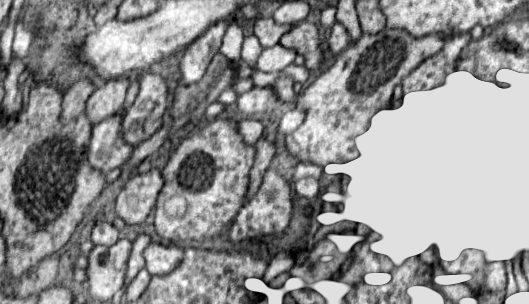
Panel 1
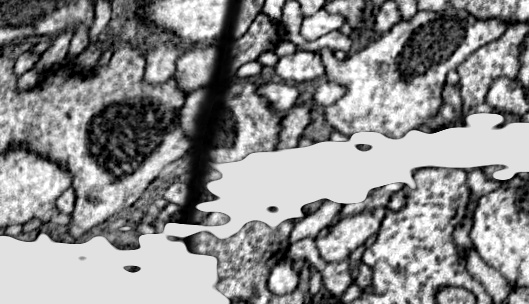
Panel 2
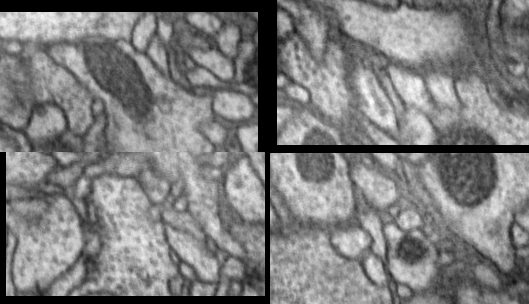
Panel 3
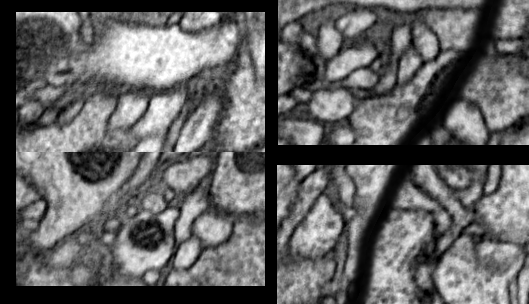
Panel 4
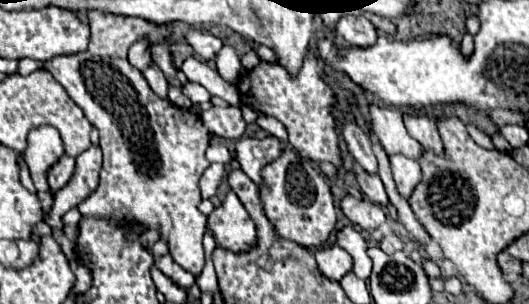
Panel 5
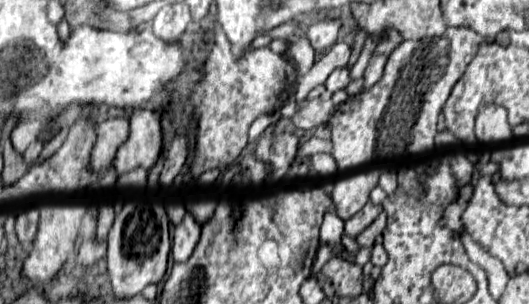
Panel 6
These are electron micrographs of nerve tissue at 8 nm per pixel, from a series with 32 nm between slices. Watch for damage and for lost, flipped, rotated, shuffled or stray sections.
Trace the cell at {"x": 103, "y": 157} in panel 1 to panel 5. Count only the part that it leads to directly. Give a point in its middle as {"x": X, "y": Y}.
{"x": 406, "y": 173}

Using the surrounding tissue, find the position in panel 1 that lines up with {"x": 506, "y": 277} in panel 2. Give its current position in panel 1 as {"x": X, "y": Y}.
{"x": 469, "y": 288}

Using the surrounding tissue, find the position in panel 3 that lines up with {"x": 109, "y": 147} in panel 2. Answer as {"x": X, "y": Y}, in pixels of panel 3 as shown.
{"x": 477, "y": 178}

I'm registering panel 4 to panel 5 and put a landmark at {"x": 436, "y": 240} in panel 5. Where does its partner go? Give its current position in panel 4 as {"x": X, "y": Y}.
{"x": 109, "y": 194}

